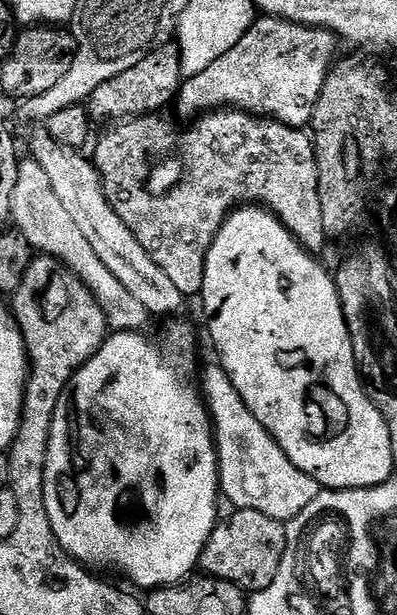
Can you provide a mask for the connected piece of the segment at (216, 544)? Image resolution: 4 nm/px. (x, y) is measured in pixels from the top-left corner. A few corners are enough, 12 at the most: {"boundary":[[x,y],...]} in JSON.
{"boundary":[[237,509],[199,565],[250,594],[269,589],[289,548],[284,521]]}

